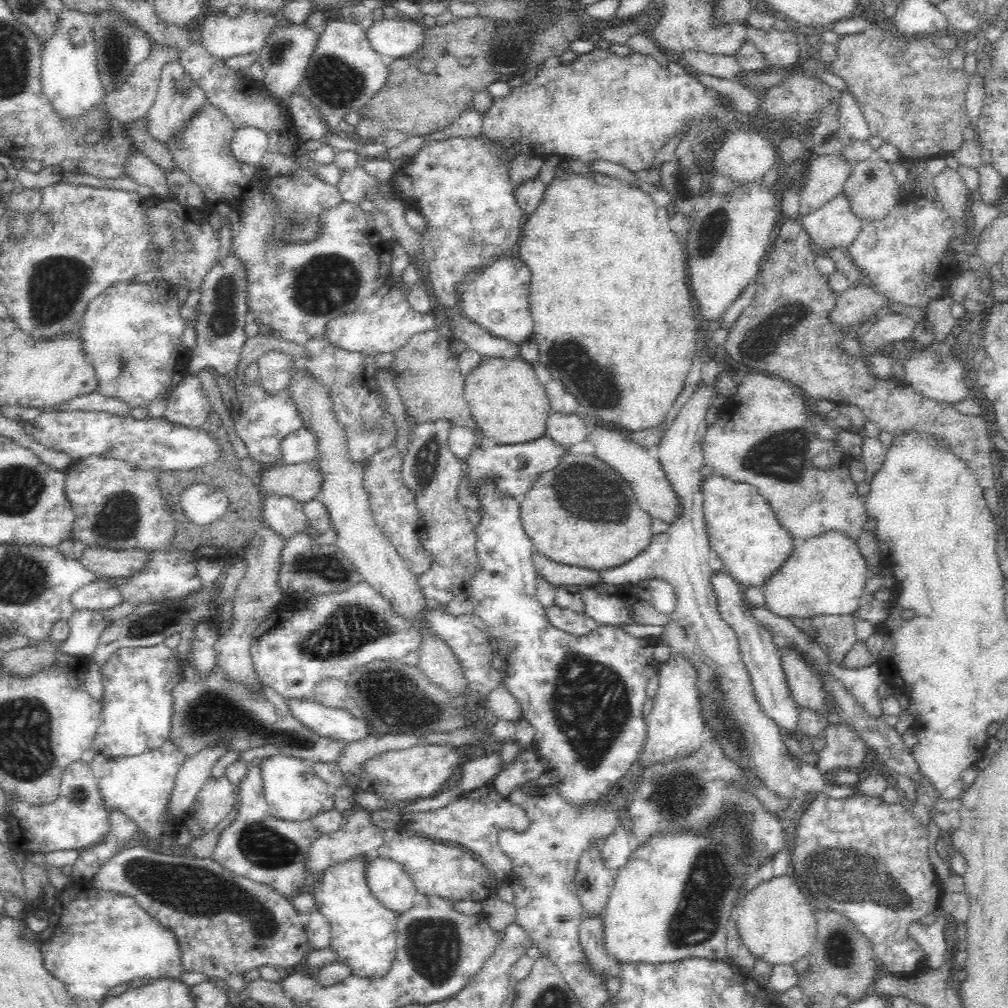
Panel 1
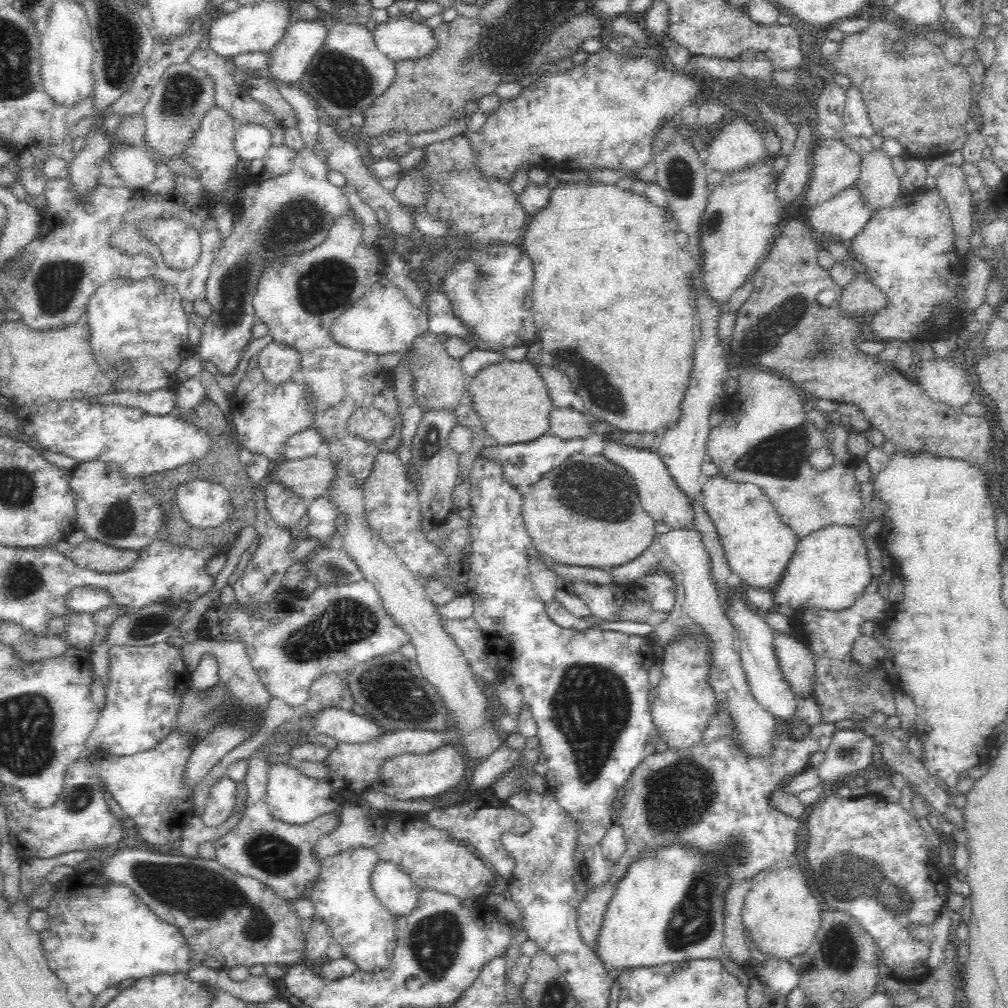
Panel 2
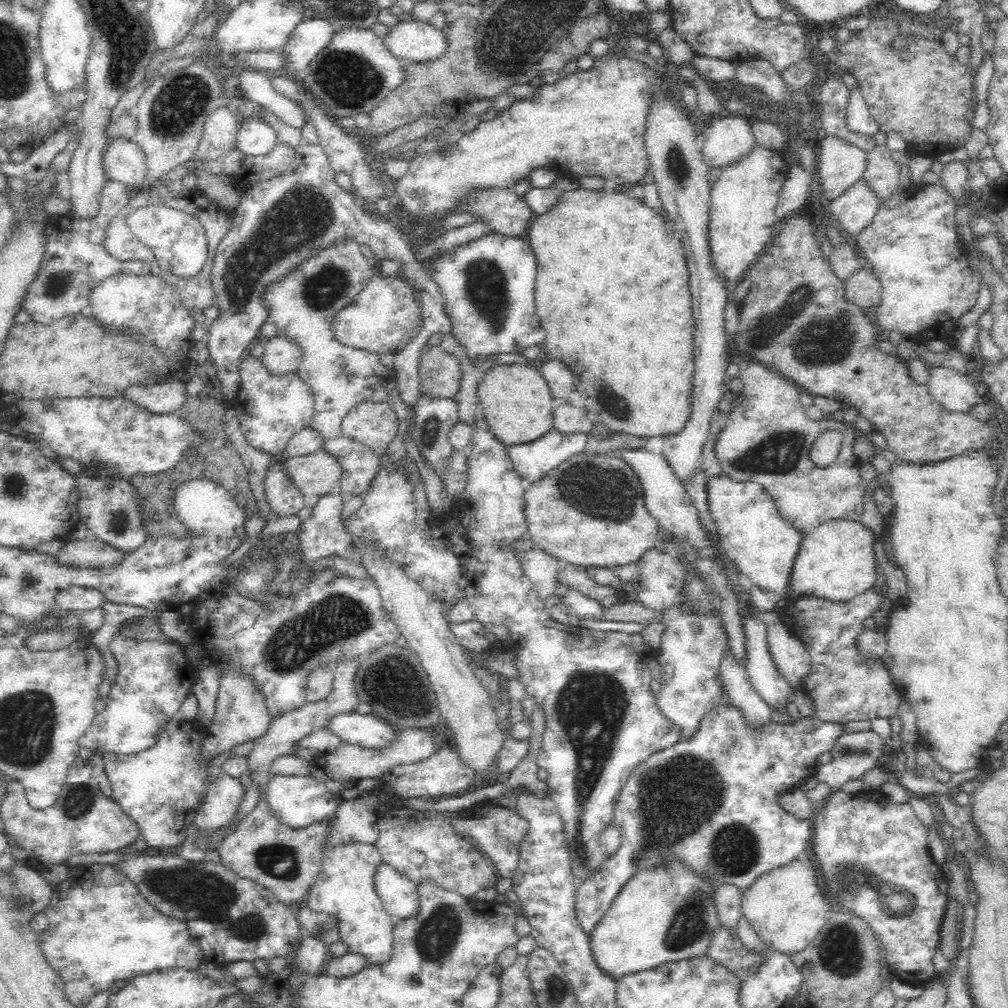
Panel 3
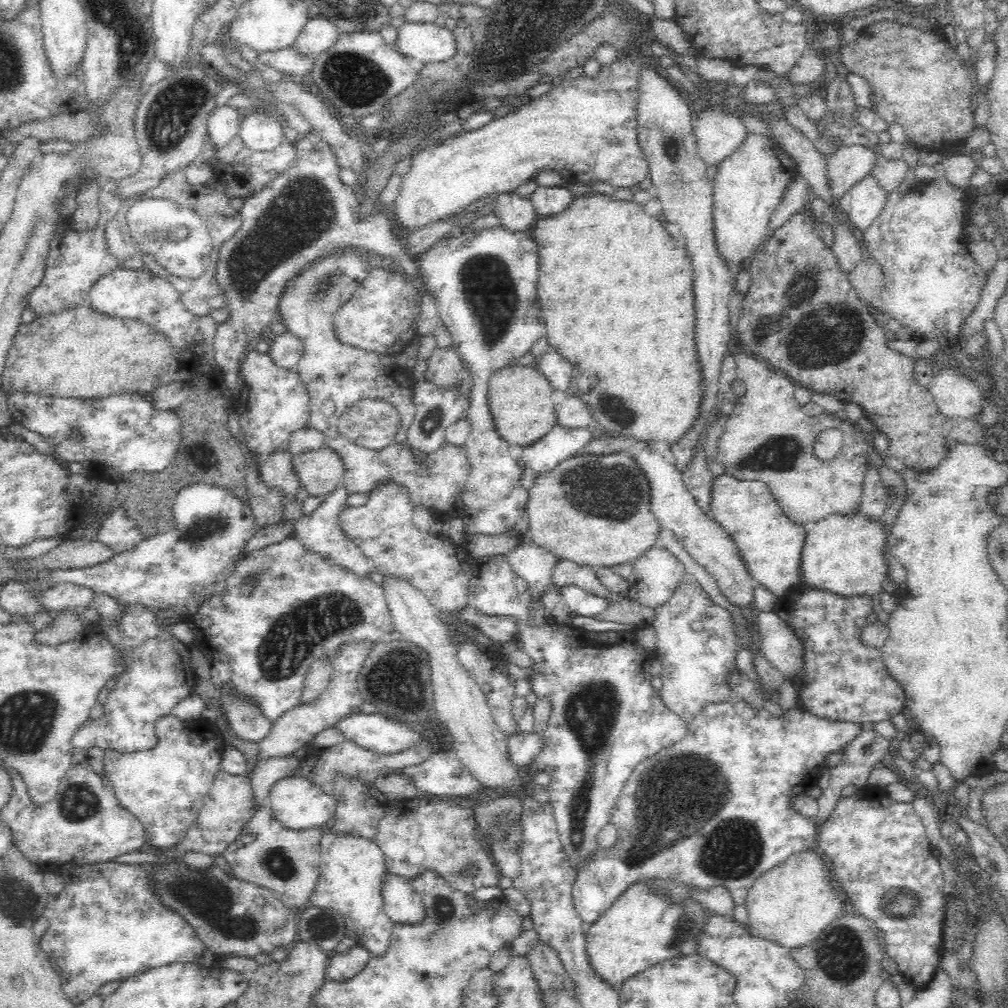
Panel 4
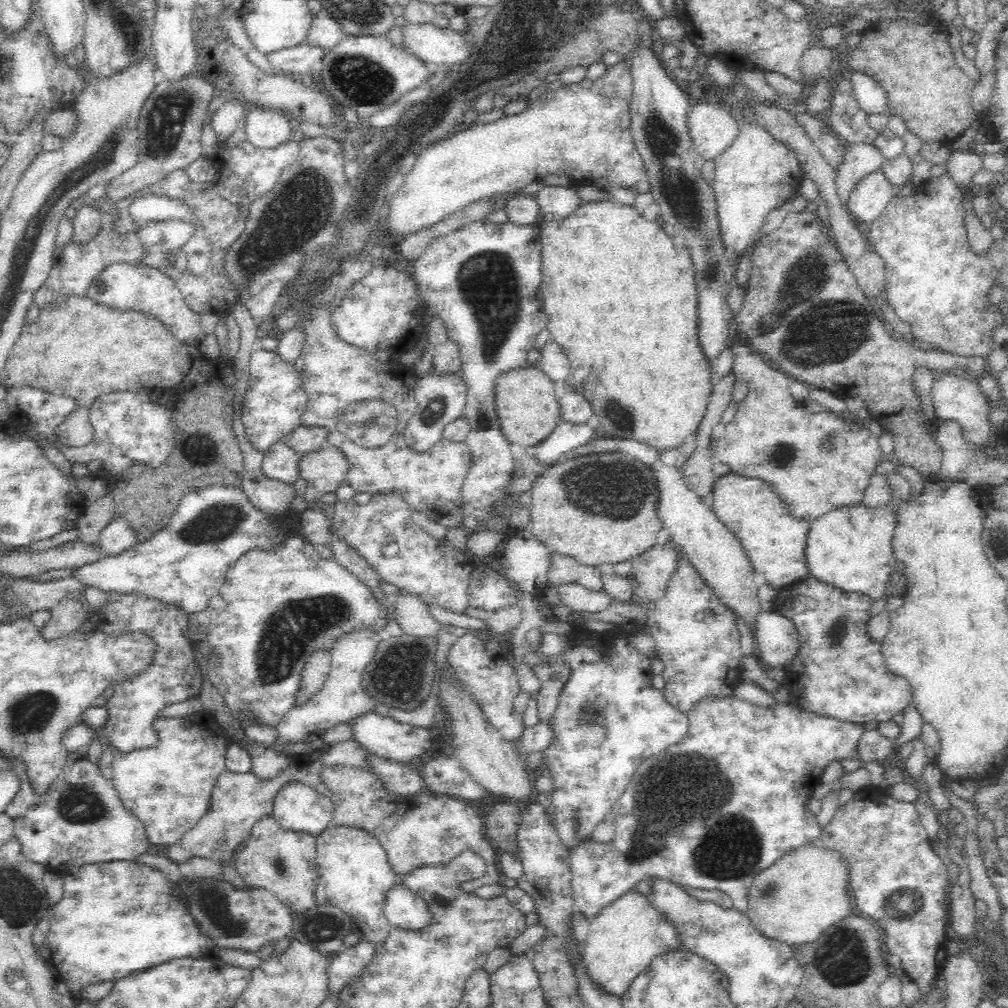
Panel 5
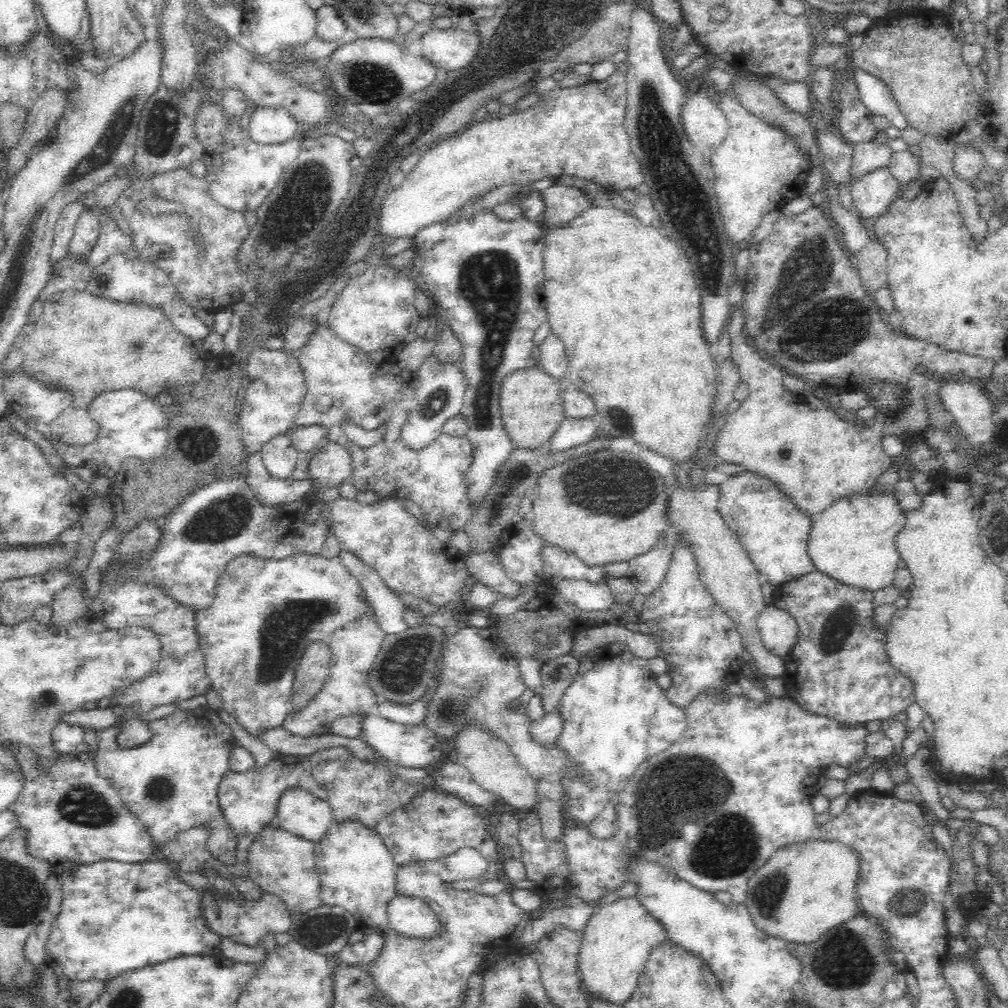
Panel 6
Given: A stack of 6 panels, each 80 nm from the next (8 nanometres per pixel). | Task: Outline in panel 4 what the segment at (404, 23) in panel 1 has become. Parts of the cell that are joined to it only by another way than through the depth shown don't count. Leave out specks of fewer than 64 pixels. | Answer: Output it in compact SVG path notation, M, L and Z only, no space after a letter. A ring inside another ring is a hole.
M405 22L398 30L396 47L418 64L452 61L460 54L460 42L454 31L435 23Z

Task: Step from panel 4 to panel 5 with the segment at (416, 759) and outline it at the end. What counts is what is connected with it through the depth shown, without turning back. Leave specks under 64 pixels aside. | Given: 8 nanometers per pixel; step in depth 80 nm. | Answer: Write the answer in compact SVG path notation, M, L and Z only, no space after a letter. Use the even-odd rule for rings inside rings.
M354 738L347 741L341 741L333 744L330 748L317 751L307 755L286 755L286 766L280 768L276 774L260 778L252 771L244 773L234 773L228 770L220 774L218 782L213 790L214 804L213 811L204 815L196 826L193 826L188 832L180 836L177 842L167 845L167 858L179 864L184 862L188 864L192 858L208 858L221 866L232 866L235 869L237 865L237 854L243 848L243 842L252 834L252 829L259 824L263 818L273 816L273 806L275 798L279 795L287 784L300 783L308 786L318 795L329 797L330 790L324 786L324 783L318 779L318 770L326 764L346 764L348 766L368 765L362 759L363 748L355 742ZM220 836L225 836L227 843L223 844L221 851L216 849L216 840Z

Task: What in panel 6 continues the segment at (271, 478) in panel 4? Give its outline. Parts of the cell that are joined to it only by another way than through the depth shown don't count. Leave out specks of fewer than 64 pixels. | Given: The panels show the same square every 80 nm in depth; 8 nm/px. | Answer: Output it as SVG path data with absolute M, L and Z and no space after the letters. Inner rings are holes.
M291 431L274 434L264 443L260 453L268 472L272 476L284 479L291 477L297 460L301 457L292 444Z

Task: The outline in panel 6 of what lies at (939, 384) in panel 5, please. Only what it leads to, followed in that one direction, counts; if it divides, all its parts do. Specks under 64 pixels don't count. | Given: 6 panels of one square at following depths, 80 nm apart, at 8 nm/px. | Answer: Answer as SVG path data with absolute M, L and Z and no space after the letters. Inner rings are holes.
M941 379L941 397L948 410L956 417L961 431L976 444L986 444L994 434L994 419L996 401L988 395L980 383L966 379Z

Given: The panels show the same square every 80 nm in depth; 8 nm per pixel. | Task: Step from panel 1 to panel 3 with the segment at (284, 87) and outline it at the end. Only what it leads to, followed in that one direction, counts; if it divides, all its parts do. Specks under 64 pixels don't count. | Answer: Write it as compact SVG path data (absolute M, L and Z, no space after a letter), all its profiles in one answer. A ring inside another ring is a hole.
M321 17L304 20L283 49L292 66L281 73L294 77L296 72L305 72L310 62L332 43L335 34L333 25L327 19Z

